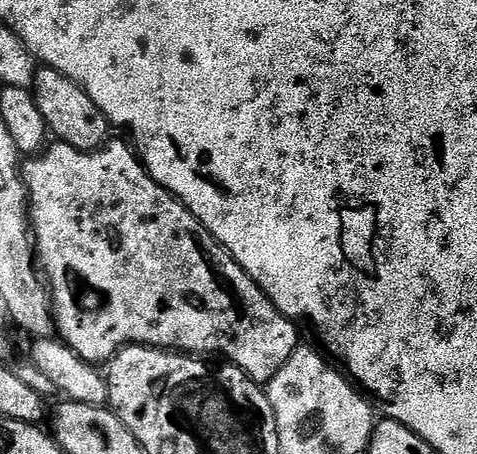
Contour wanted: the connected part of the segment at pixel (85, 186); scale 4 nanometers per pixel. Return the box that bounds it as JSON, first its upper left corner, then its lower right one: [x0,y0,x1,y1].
[20,139,300,385]

